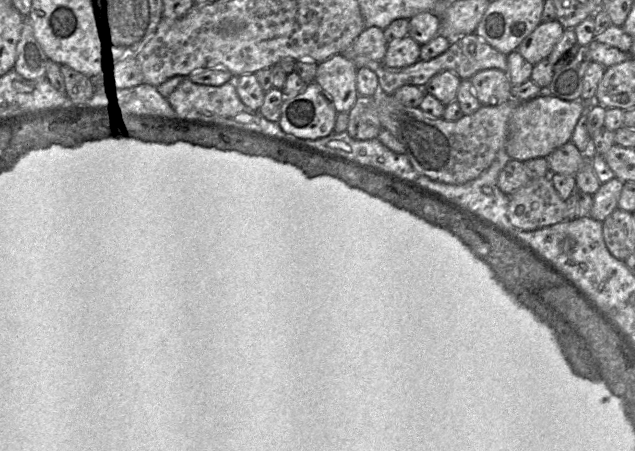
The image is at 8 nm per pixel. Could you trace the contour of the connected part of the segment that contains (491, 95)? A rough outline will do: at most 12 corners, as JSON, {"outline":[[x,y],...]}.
{"outline":[[485,69],[470,78],[482,105],[512,98],[509,76]]}

